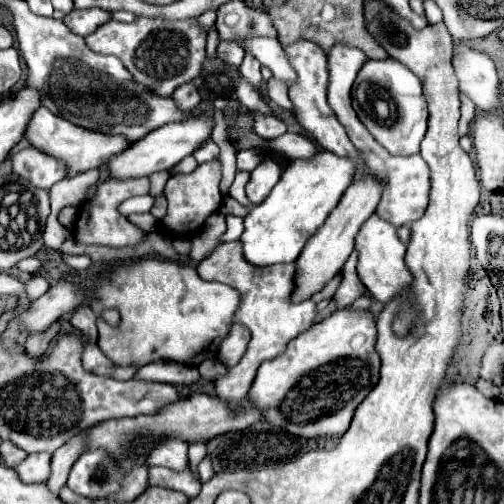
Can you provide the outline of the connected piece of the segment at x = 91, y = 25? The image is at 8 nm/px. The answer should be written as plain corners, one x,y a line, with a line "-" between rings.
90,8
90,10
72,10
70,14
64,16
64,24
78,36
88,36
92,34
98,26
110,20
110,12
104,12
100,8

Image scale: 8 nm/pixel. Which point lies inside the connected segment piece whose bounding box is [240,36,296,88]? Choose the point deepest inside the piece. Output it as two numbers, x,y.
267,51

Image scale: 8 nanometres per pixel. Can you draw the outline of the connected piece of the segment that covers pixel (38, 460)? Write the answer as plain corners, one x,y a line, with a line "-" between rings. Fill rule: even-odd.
28,454
26,460
22,460
18,466
14,466
16,474
22,478
22,482
44,482
50,474
50,454

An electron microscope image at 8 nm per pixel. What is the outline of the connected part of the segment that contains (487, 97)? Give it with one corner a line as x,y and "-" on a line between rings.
462,42
454,48
452,66
460,82
460,90
474,100
478,110
492,110
498,106
500,82
494,62
488,54
478,52

